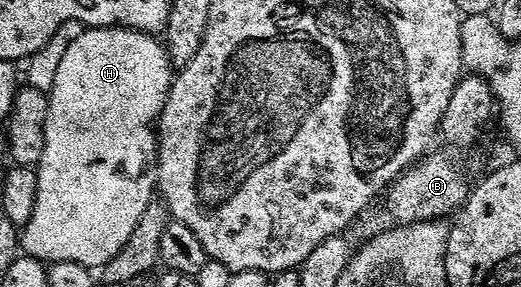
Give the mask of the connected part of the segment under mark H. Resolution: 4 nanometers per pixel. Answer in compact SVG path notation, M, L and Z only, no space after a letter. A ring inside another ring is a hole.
M87 27L64 51L56 76L48 91L48 118L44 122L44 150L39 158L36 171L36 202L32 206L32 216L20 228L20 248L27 256L34 256L43 262L76 262L91 270L109 265L115 254L128 242L140 214L156 196L156 121L162 112L166 96L170 92L172 65L163 41L157 35L138 32L134 28L91 28Z

